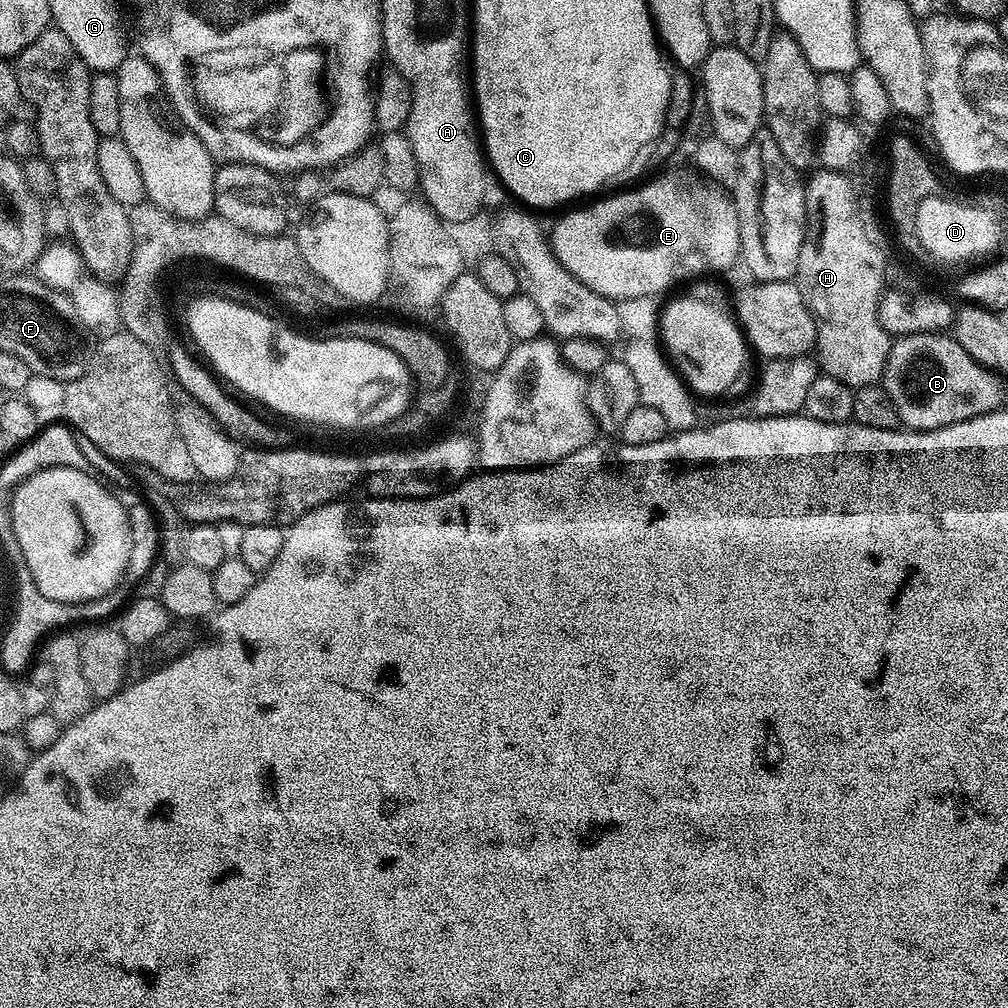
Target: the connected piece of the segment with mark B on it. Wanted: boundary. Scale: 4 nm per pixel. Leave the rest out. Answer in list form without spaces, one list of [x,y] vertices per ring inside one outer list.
[[[944,332],[895,337],[882,377],[882,387],[886,394],[890,394],[890,402],[894,402],[898,410],[901,425],[918,432],[938,430],[951,424],[966,422],[970,418],[978,418],[982,414],[999,412],[1006,404],[1003,383],[1005,381],[997,373],[974,362],[974,358],[970,358],[970,354],[962,350],[960,343]]]

